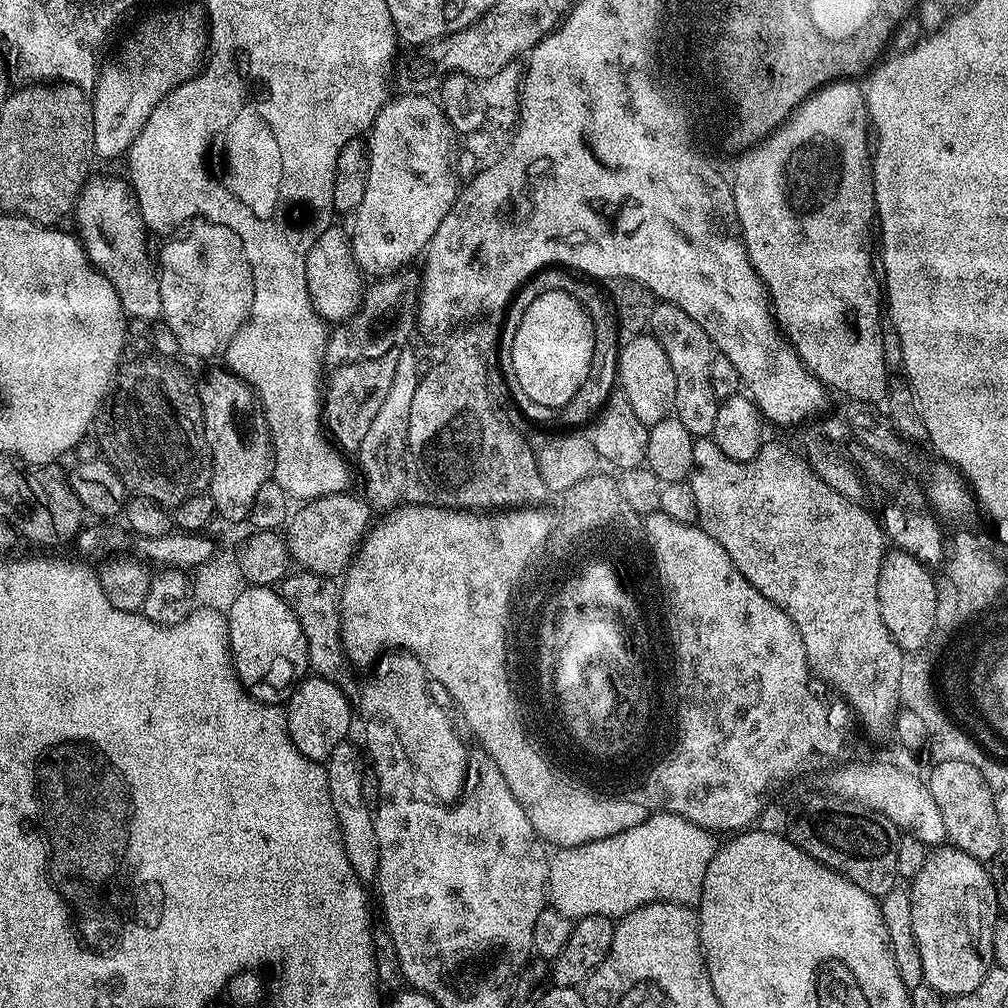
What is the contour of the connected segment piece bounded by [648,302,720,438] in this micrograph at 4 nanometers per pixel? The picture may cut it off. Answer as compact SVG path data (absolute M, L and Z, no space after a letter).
M658 302L650 314L648 323L650 334L666 350L670 358L670 366L674 366L674 415L686 430L690 430L693 438L711 437L714 430L714 418L718 418L720 401L710 387L710 362L714 355L711 338L678 306L667 302Z

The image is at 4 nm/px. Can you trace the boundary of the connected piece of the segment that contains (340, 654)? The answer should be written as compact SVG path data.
M303 570L293 571L278 585L280 596L286 602L286 606L294 610L298 626L302 626L309 669L326 682L334 682L334 686L338 686L350 698L356 698L359 697L362 688L359 683L356 685L357 669L348 653L344 651L344 639L340 633L340 590L341 585L333 577L319 576Z

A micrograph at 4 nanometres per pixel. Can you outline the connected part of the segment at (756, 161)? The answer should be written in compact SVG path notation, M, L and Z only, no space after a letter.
M848 78L837 80L831 84L825 84L823 88L818 89L817 92L813 92L811 96L808 96L801 102L792 112L791 116L789 116L779 128L765 137L763 141L754 145L748 152L743 152L735 157L734 164L736 164L736 169L730 172L730 183L732 185L732 193L734 194L734 202L736 203L738 222L740 223L740 234L744 237L744 245L748 251L748 260L754 266L758 278L768 290L768 299L772 306L772 315L775 316L776 323L780 325L780 330L784 333L785 340L787 340L788 343L792 345L794 351L800 355L800 361L820 379L821 384L827 386L829 389L837 388L838 391L845 392L845 394L848 395L845 397L851 398L856 402L873 402L872 400L883 401L888 395L890 375L888 376L888 364L884 361L884 328L880 325L880 316L882 320L882 284L878 279L877 269L876 272L872 269L872 252L874 256L874 221L877 219L877 214L876 195L874 194L874 182L872 181L872 156L870 155L870 121L868 118L868 107L864 101L863 87Z

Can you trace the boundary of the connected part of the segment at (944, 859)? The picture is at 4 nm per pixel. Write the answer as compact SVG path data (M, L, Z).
M941 846L929 851L922 870L910 882L910 895L914 910L914 938L918 942L918 954L922 958L924 983L945 998L970 994L970 990L974 990L974 986L982 982L982 978L994 964L992 939L1000 907L989 869L962 850Z

